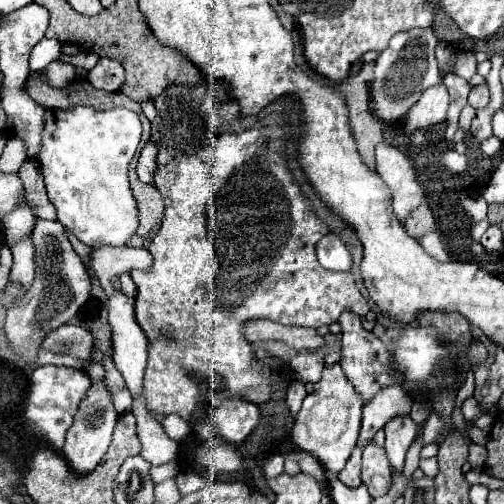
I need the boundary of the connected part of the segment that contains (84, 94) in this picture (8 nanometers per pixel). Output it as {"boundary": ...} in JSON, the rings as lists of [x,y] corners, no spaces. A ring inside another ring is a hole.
{"boundary":[[[37,70],[31,74],[27,82],[27,92],[29,96],[39,102],[45,108],[55,108],[55,110],[71,110],[75,106],[91,106],[95,110],[111,110],[111,108],[129,108],[137,116],[141,112],[141,106],[127,98],[121,92],[105,92],[97,90],[87,82],[85,78],[75,80],[67,88],[53,88],[45,76],[45,70]]]}

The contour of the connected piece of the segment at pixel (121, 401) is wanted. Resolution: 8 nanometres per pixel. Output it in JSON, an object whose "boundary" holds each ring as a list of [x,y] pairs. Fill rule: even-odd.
{"boundary":[[[123,390],[123,392],[111,392],[113,394],[113,402],[115,402],[115,408],[117,408],[117,412],[119,414],[123,414],[123,412],[129,412],[129,408],[131,408],[131,394],[127,392],[127,390]]]}

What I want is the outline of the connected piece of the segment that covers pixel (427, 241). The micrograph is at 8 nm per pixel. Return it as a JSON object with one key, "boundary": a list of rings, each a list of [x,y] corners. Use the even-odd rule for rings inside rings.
{"boundary":[[[437,232],[425,234],[423,240],[421,240],[421,246],[423,246],[423,248],[427,250],[427,254],[431,254],[435,260],[439,260],[439,262],[451,262],[451,256],[447,254],[447,250],[445,250],[445,246],[443,246],[443,242],[441,242],[441,238],[439,238]]]}

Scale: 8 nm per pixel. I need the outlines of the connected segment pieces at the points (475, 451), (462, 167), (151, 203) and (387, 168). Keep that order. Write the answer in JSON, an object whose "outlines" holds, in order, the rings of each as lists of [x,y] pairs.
{"outlines":[[[[469,440],[467,444],[469,444],[469,460],[467,460],[467,462],[471,464],[471,468],[483,468],[485,456],[487,456],[485,446],[479,446],[479,444],[475,444],[473,440]]],[[[447,150],[447,152],[441,156],[441,162],[443,162],[451,172],[465,172],[467,166],[469,166],[467,156],[457,154],[455,150]]],[[[135,160],[129,166],[129,180],[131,180],[131,188],[137,198],[137,208],[139,208],[137,234],[141,238],[147,238],[155,230],[155,226],[159,226],[163,220],[163,200],[161,200],[159,190],[153,184],[143,184],[137,178]]],[[[387,144],[377,146],[375,158],[377,174],[393,194],[393,212],[403,224],[407,214],[423,202],[423,190],[419,188],[413,166],[401,150]]]]}

